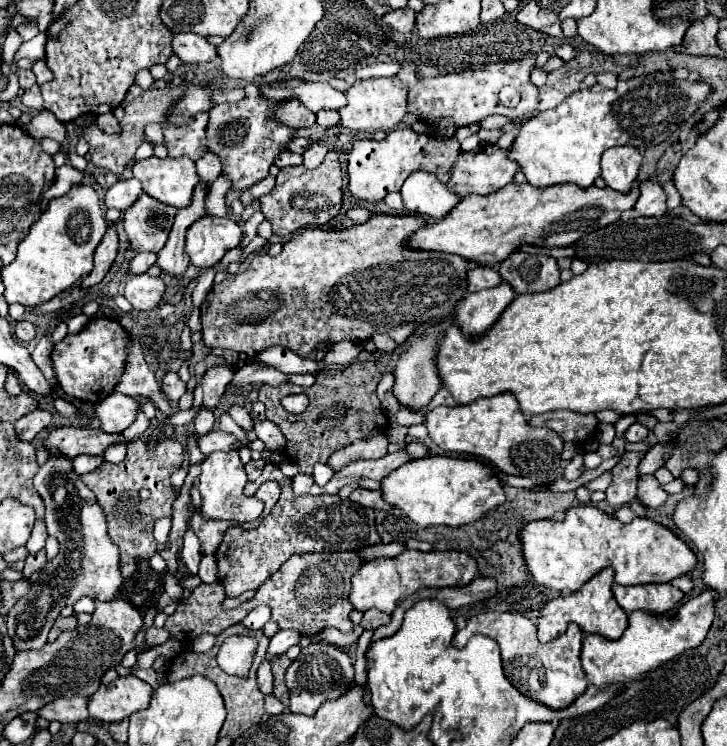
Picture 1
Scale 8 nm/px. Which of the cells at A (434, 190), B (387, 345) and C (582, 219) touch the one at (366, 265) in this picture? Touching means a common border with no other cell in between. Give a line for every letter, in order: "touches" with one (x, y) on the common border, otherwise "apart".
A: touches (417, 214)
B: touches (387, 336)
C: touches (437, 250)

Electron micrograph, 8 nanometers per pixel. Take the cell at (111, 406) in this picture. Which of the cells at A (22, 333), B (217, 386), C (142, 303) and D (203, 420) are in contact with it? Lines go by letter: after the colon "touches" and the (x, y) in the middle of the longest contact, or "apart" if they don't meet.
A: apart
B: apart
C: apart
D: apart

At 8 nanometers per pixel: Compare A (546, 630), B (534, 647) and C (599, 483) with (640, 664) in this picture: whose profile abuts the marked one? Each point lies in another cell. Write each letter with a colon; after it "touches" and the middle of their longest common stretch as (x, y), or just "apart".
A: touches (607, 637)
B: touches (581, 663)
C: apart

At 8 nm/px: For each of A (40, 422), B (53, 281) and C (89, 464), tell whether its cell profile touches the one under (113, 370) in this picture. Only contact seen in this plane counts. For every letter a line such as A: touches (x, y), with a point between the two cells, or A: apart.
A: apart
B: apart
C: apart

